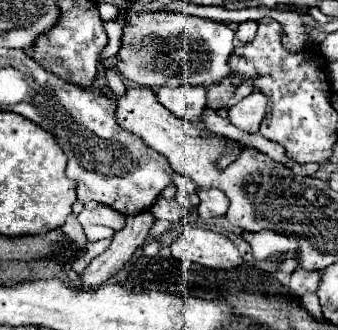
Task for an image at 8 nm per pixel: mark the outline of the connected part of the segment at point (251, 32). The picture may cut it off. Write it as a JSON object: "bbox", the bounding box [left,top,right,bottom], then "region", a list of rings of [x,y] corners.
{"bbox":[236,22,256,44],"region":[[[242,22],[236,30],[236,38],[240,44],[248,44],[252,42],[256,36],[256,22]]]}

